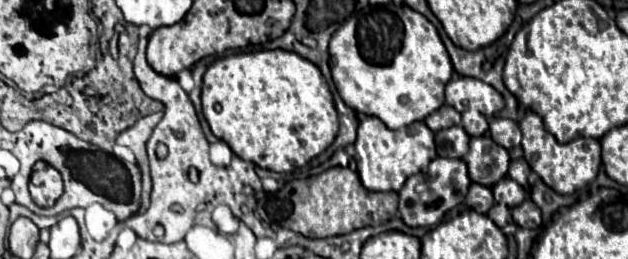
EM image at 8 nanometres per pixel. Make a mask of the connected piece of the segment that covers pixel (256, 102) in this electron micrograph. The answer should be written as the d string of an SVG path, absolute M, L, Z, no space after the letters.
M262 50L232 54L208 66L202 84L202 112L212 134L226 142L236 156L272 172L302 168L322 154L338 134L338 114L332 92L320 70L306 58L286 50Z

